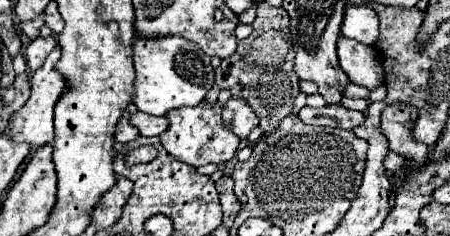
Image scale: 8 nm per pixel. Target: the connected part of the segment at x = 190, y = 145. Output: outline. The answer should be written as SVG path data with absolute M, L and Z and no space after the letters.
M201 101L195 107L179 107L179 109L171 109L167 113L169 119L169 127L165 133L159 135L163 147L179 161L191 165L191 167L201 167L207 163L221 163L221 161L229 161L237 149L241 139L237 139L233 135L233 131L229 131L223 121L221 121L221 105L213 103L205 103Z

